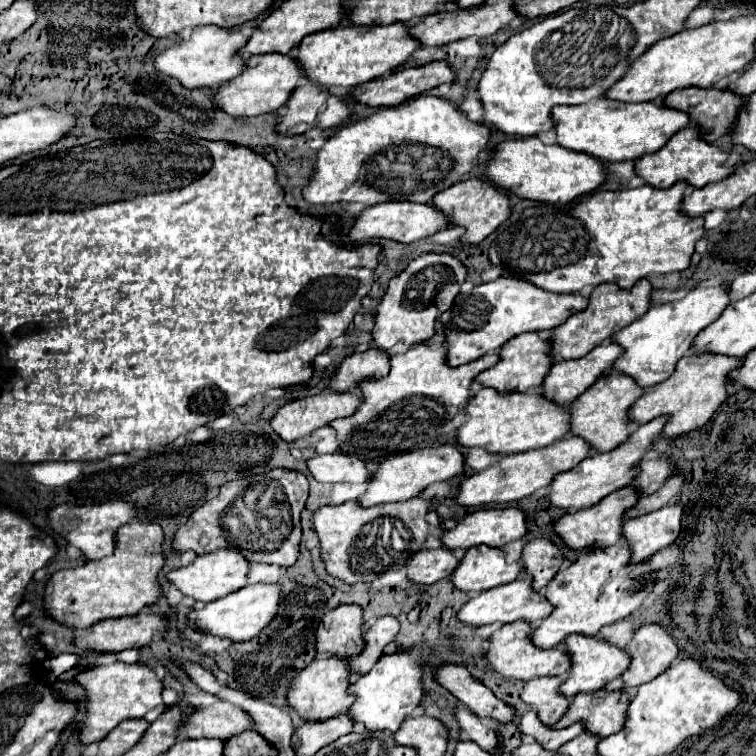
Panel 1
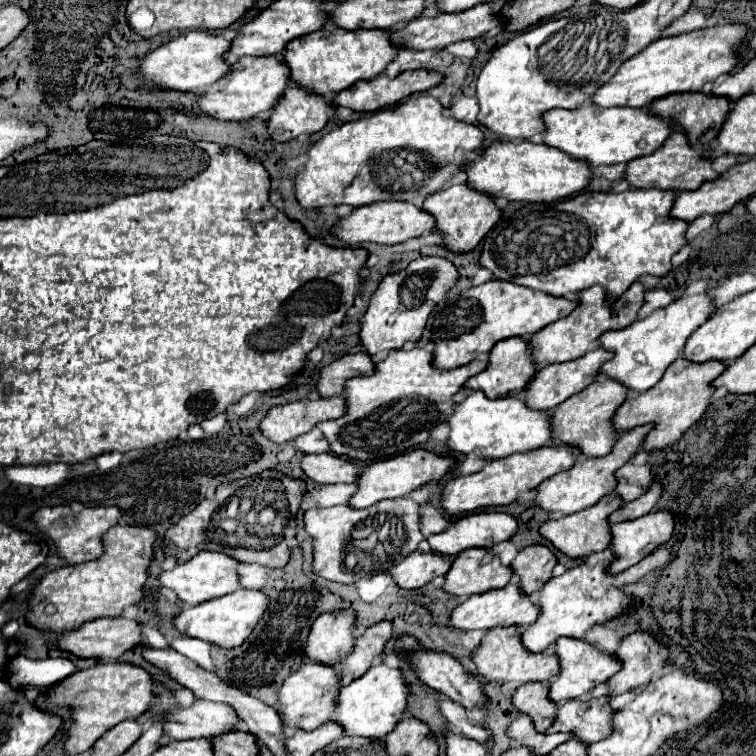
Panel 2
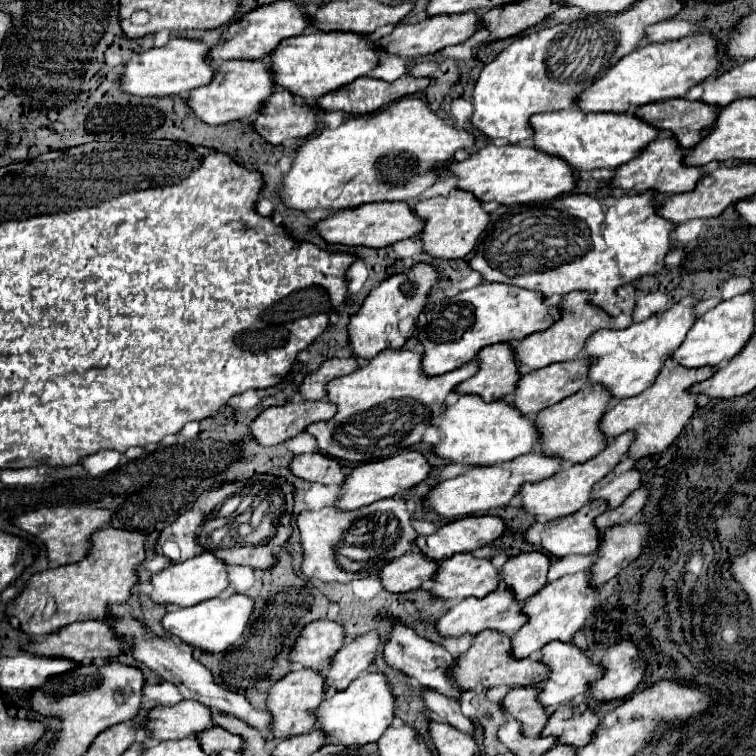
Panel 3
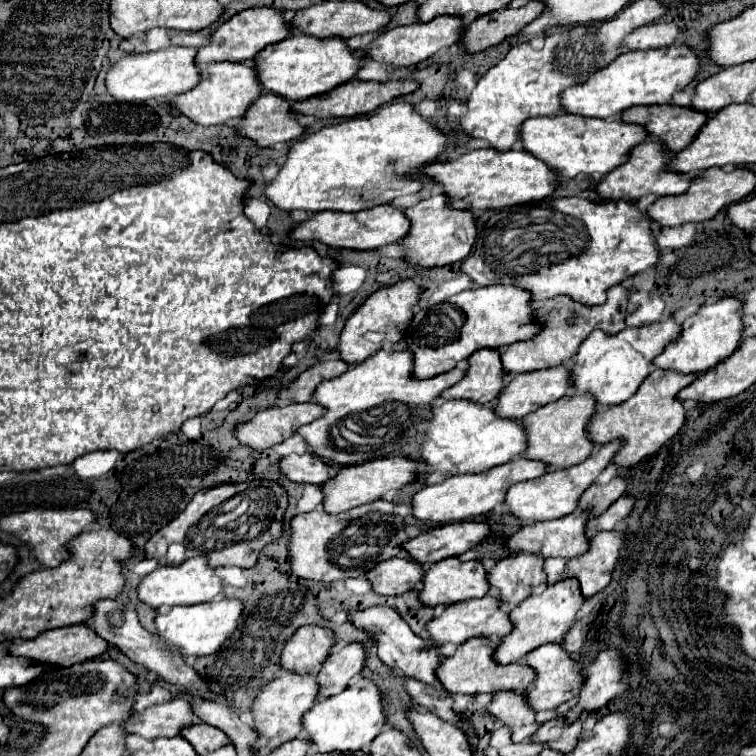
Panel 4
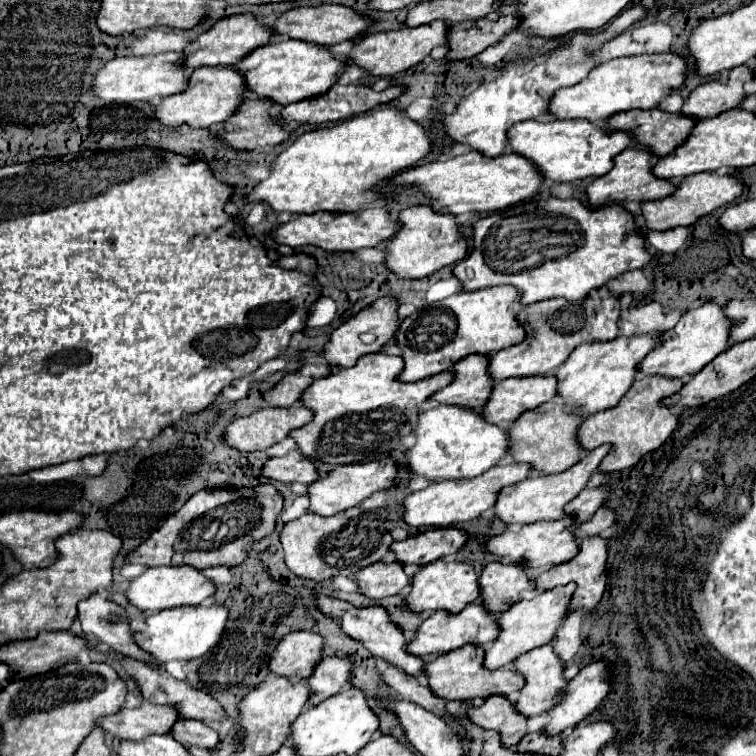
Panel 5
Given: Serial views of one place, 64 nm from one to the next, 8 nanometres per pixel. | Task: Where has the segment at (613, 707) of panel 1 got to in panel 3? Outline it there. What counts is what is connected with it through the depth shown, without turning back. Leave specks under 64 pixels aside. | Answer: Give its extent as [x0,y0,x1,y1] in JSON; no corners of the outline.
[542,704,600,748]

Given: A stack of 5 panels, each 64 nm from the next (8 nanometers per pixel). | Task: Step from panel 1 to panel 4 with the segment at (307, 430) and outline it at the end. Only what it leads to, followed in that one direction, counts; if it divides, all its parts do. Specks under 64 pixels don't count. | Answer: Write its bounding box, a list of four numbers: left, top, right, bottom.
[236,402,326,450]

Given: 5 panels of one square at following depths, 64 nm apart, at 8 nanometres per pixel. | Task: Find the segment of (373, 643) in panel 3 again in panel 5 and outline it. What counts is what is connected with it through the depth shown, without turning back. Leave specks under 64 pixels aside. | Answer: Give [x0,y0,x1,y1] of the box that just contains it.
[308,654,354,704]

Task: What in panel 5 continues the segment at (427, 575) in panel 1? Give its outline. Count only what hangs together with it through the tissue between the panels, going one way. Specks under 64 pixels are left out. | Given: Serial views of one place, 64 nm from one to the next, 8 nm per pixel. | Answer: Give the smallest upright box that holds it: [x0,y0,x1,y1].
[356,562,410,598]

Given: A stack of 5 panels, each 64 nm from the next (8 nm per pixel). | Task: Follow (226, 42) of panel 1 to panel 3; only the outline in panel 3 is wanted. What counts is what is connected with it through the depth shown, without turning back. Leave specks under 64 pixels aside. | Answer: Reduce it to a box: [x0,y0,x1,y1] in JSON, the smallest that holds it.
[122,38,212,96]

